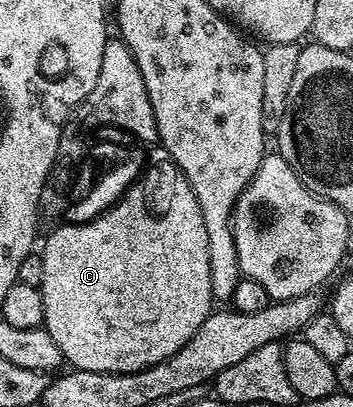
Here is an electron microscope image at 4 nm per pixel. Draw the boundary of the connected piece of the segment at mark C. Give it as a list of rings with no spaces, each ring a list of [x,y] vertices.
[[[162,158],[158,164],[150,163],[141,172],[125,193],[112,207],[85,224],[62,223],[54,227],[53,232],[45,240],[45,249],[39,252],[43,262],[43,282],[41,297],[43,298],[44,327],[55,338],[55,346],[59,346],[62,357],[70,360],[73,368],[95,370],[96,372],[138,372],[144,368],[155,366],[171,354],[175,354],[203,326],[203,322],[214,311],[215,301],[211,290],[211,262],[207,254],[207,226],[203,226],[203,214],[199,210],[197,195],[191,190],[187,178],[177,169],[176,164],[168,158]]]

